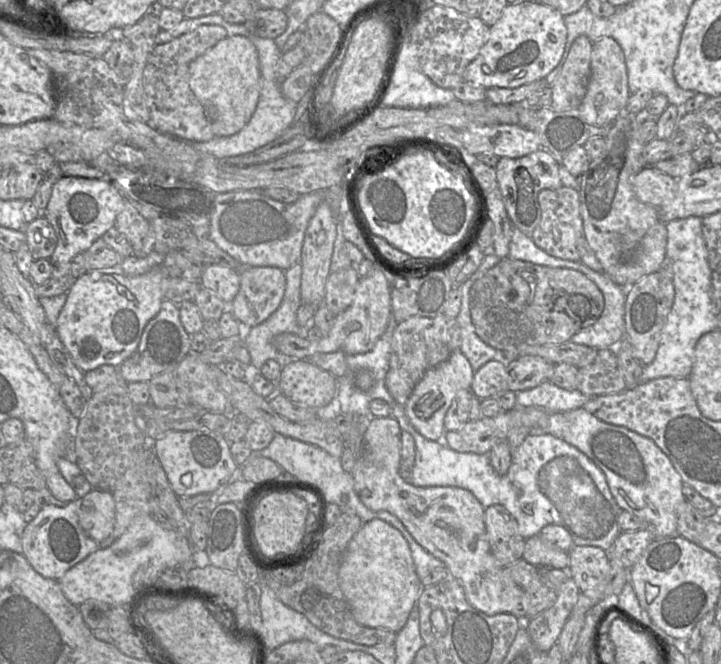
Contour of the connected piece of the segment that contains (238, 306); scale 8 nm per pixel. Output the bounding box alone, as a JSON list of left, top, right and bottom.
[228,266,286,328]

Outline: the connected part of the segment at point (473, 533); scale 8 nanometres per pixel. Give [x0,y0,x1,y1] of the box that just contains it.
[352,417,528,620]

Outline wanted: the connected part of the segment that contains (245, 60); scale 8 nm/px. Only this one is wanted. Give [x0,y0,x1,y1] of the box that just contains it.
[189,36,261,137]

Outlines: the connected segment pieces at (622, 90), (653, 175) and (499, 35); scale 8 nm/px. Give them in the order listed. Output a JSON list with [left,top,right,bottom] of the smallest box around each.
[[577,37,630,126],[631,165,677,207],[463,1,567,89]]

